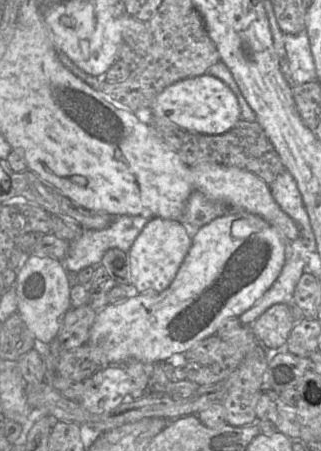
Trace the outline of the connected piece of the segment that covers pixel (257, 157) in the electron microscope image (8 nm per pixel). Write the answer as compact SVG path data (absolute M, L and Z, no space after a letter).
M241 119L233 128L220 135L185 131L182 144L177 152L187 166L195 166L202 162L234 166L251 172L268 185L285 170L277 151L266 136L263 128L256 121L248 122Z

